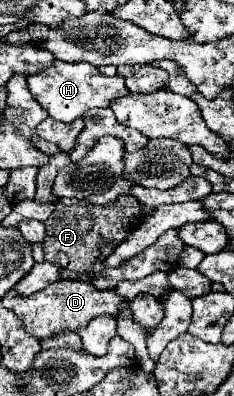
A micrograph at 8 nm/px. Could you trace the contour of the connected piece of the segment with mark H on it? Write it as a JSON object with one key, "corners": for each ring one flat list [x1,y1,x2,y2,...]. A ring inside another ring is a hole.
{"corners":[[54,61,54,67,46,69,44,73,30,75,28,87,34,99,48,111,48,115,62,123,72,123,74,119,82,117,92,107,108,107,114,99,126,97,130,91,124,85,124,77,104,77,98,73,96,67,90,63,64,63]]}

